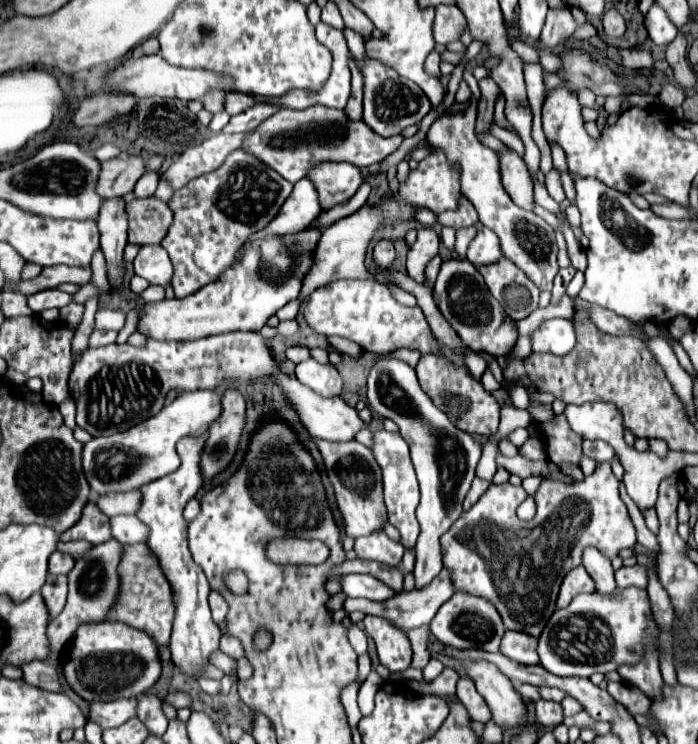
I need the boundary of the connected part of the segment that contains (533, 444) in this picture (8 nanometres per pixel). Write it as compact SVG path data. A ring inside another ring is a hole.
M528 439L522 447L518 447L518 455L522 455L526 461L546 461L546 445L542 439Z

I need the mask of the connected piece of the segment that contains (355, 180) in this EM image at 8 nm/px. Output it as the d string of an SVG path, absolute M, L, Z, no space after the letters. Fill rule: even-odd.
M332 163L332 165L316 165L312 173L308 173L316 191L320 193L320 205L330 209L338 203L344 203L354 197L354 193L364 183L360 169L348 163Z

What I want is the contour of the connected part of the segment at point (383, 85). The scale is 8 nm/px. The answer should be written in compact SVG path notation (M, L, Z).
M376 59L356 61L362 67L364 75L364 123L372 127L382 137L398 135L408 125L418 125L422 117L432 109L432 103L424 95L424 91L412 81L400 77L396 71L380 65Z

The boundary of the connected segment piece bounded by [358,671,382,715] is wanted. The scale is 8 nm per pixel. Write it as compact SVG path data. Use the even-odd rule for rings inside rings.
M374 671L362 683L362 687L358 691L358 707L360 707L362 715L370 715L372 713L372 709L374 709L374 695L380 689L380 685L382 685L382 679Z

